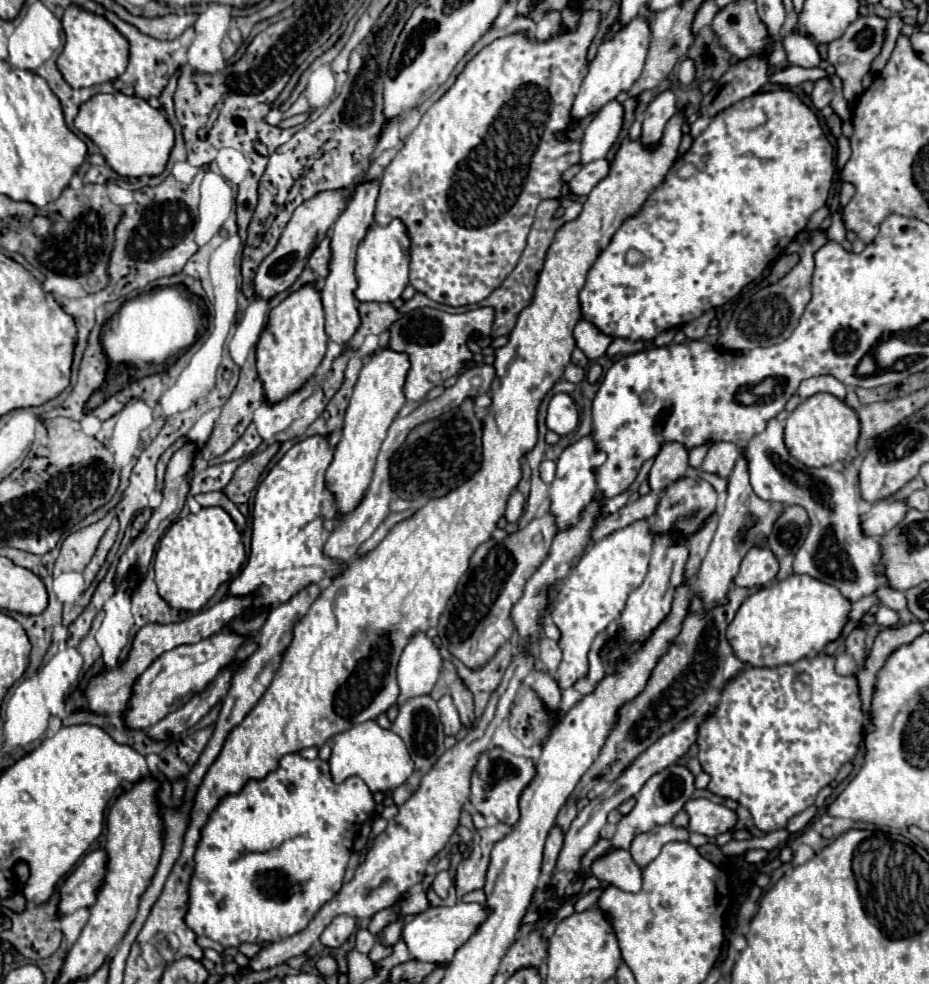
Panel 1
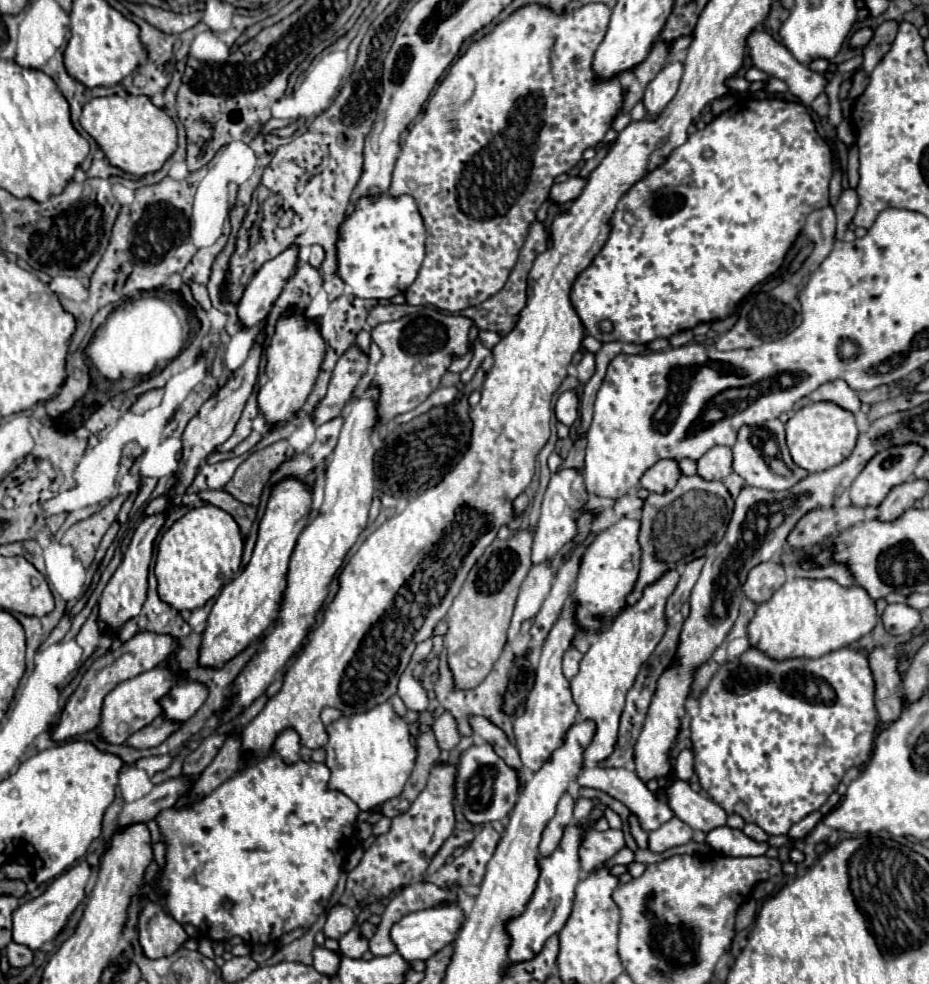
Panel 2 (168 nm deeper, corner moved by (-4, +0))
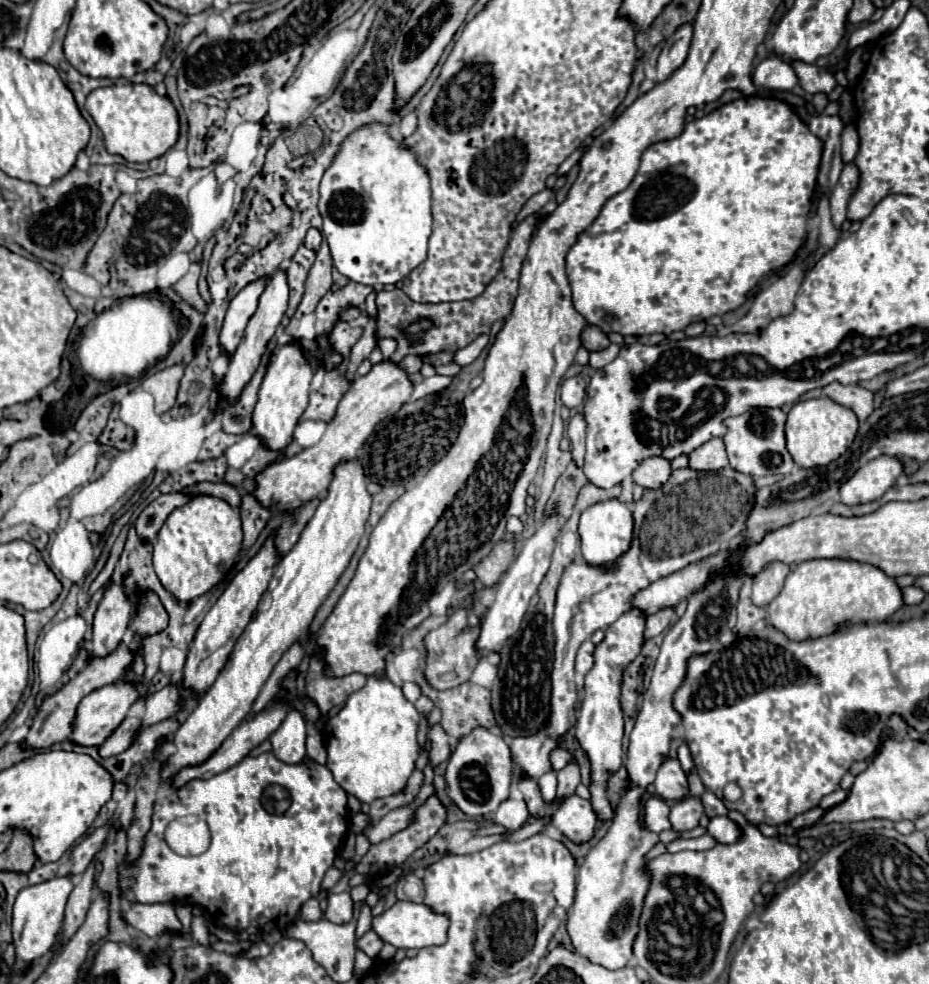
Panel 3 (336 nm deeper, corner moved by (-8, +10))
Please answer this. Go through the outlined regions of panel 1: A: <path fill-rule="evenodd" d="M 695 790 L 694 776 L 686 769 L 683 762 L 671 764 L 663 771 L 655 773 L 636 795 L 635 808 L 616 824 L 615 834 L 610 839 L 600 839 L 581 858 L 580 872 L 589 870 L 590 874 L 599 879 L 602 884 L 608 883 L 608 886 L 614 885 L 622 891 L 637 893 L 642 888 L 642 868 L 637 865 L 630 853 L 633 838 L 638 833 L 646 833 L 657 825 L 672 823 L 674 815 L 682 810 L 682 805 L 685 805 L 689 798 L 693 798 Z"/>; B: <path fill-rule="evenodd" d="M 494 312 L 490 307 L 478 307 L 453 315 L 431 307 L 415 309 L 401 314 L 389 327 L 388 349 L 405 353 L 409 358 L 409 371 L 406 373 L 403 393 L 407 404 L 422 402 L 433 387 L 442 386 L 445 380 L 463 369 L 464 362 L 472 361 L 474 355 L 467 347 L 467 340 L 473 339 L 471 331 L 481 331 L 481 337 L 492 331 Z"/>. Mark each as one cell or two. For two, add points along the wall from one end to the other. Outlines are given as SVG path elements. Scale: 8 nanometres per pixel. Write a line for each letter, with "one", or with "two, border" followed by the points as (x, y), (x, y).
A: two, border (629, 850), (625, 848), (608, 848), (590, 863), (589, 870)
B: one

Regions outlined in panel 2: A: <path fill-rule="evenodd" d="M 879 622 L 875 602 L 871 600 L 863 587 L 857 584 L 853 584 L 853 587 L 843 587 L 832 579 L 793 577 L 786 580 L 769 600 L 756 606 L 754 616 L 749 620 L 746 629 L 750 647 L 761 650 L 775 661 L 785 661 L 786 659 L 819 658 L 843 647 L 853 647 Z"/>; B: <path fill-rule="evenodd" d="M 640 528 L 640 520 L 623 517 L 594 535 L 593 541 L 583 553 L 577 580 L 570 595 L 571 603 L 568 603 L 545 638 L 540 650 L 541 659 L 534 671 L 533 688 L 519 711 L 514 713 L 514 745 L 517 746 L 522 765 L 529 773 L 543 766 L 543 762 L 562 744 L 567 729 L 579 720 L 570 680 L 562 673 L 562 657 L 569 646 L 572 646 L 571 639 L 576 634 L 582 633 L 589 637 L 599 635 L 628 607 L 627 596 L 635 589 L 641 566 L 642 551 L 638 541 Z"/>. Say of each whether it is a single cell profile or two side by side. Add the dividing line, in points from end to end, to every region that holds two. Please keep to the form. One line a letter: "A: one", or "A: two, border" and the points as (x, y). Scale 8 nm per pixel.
A: one
B: two, border (571, 603), (575, 605), (573, 619), (580, 632)

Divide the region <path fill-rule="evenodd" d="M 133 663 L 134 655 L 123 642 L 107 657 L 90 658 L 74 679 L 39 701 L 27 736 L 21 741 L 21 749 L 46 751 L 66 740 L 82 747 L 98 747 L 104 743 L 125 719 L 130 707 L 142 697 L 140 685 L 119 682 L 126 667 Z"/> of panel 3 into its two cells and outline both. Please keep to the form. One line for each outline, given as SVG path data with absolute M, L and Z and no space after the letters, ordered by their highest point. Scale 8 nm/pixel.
M123 642L107 657L90 658L86 667L74 679L70 679L66 685L61 686L57 691L39 701L27 736L21 741L21 749L41 749L46 751L56 743L68 740L73 729L73 719L75 719L77 704L81 702L81 699L84 699L85 695L89 695L91 691L110 685L110 683L119 682L119 679L125 673L126 667L133 663L134 655L128 649L128 645Z
M115 682L85 695L85 698L77 704L73 729L68 740L82 747L98 747L104 743L125 719L130 707L141 699L142 694L139 694L139 689L142 691L140 685L136 683Z

